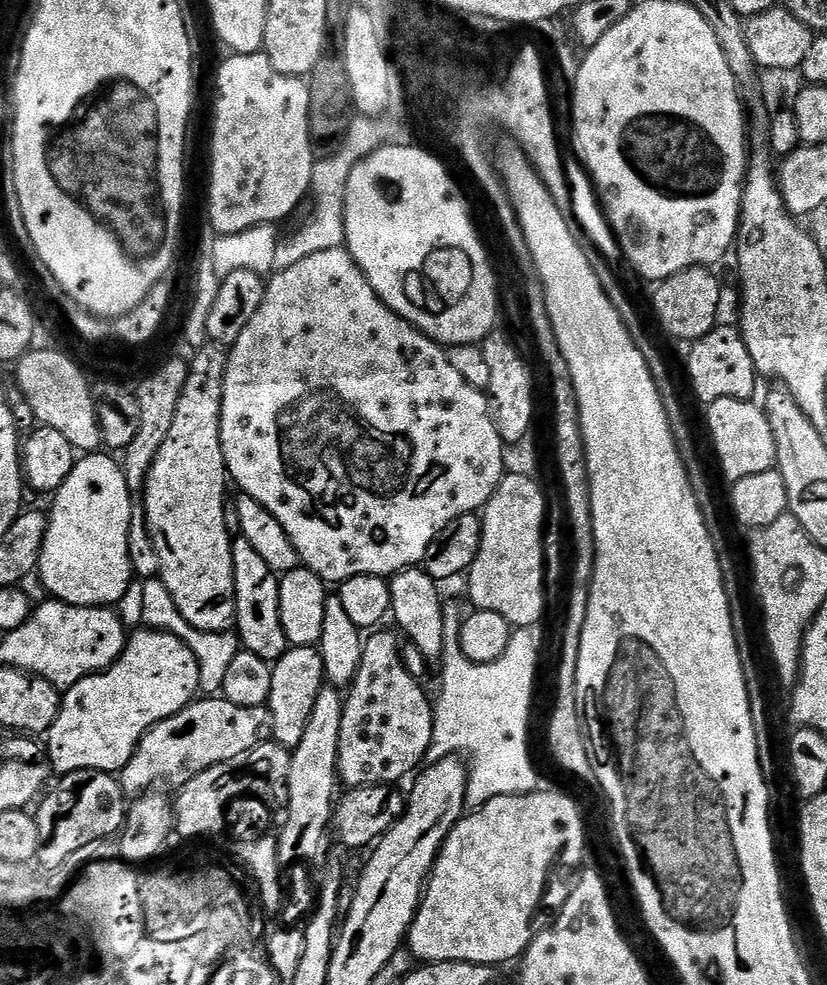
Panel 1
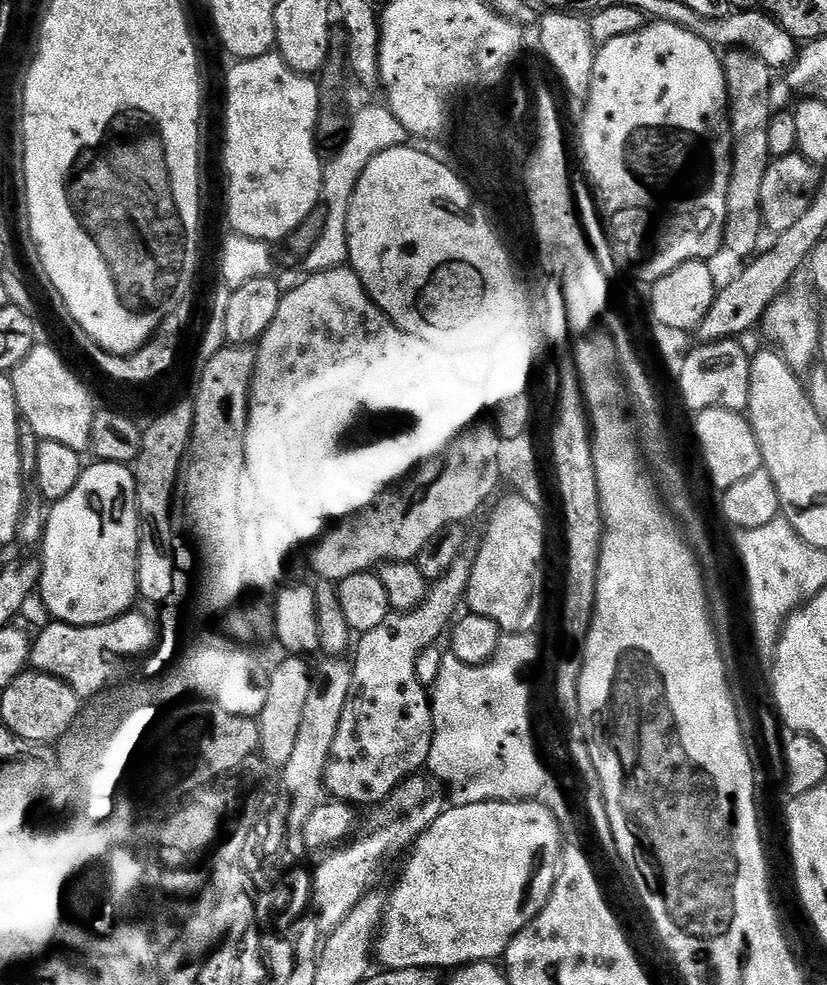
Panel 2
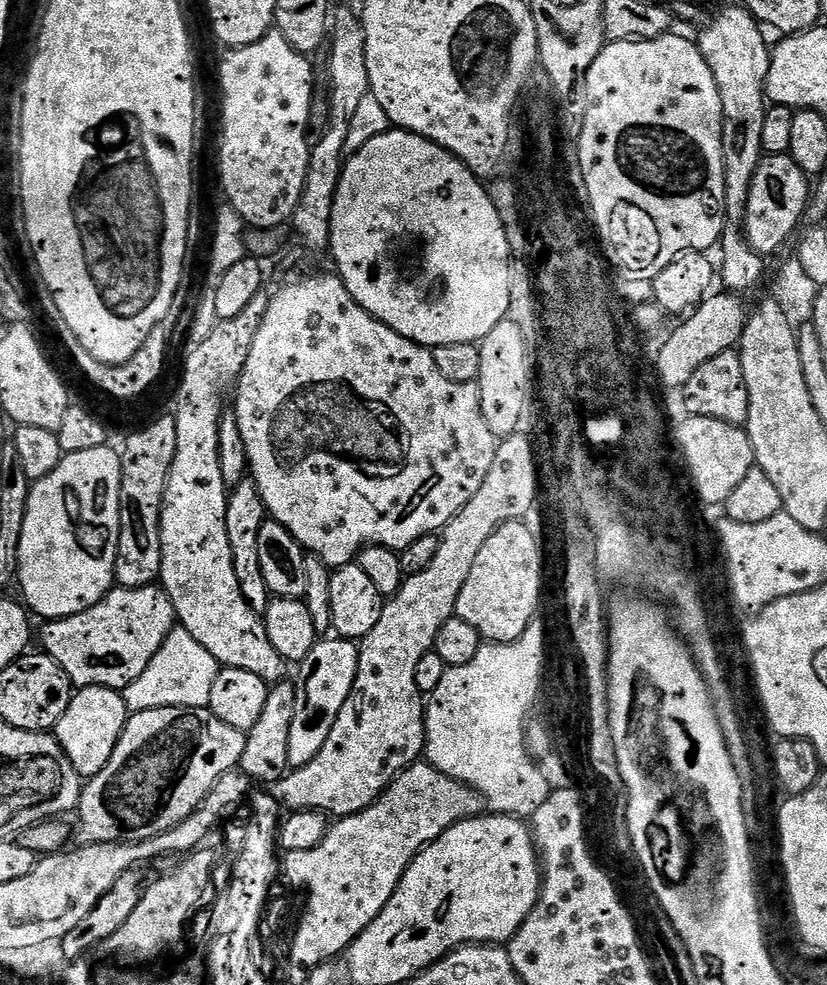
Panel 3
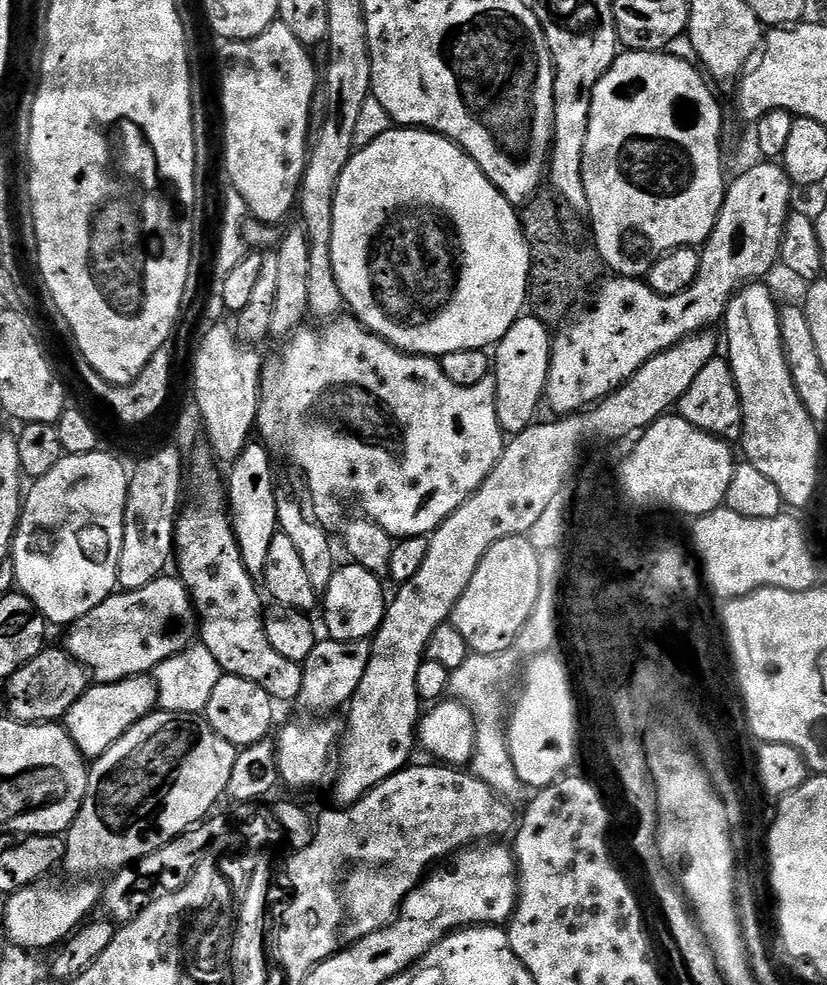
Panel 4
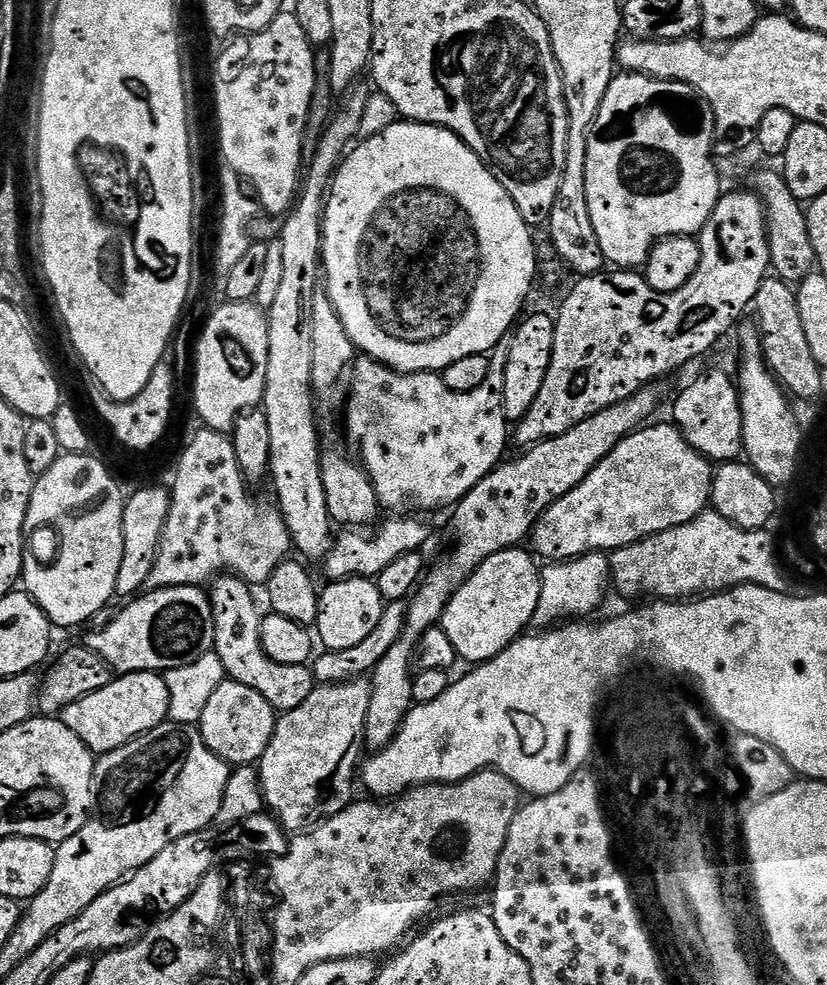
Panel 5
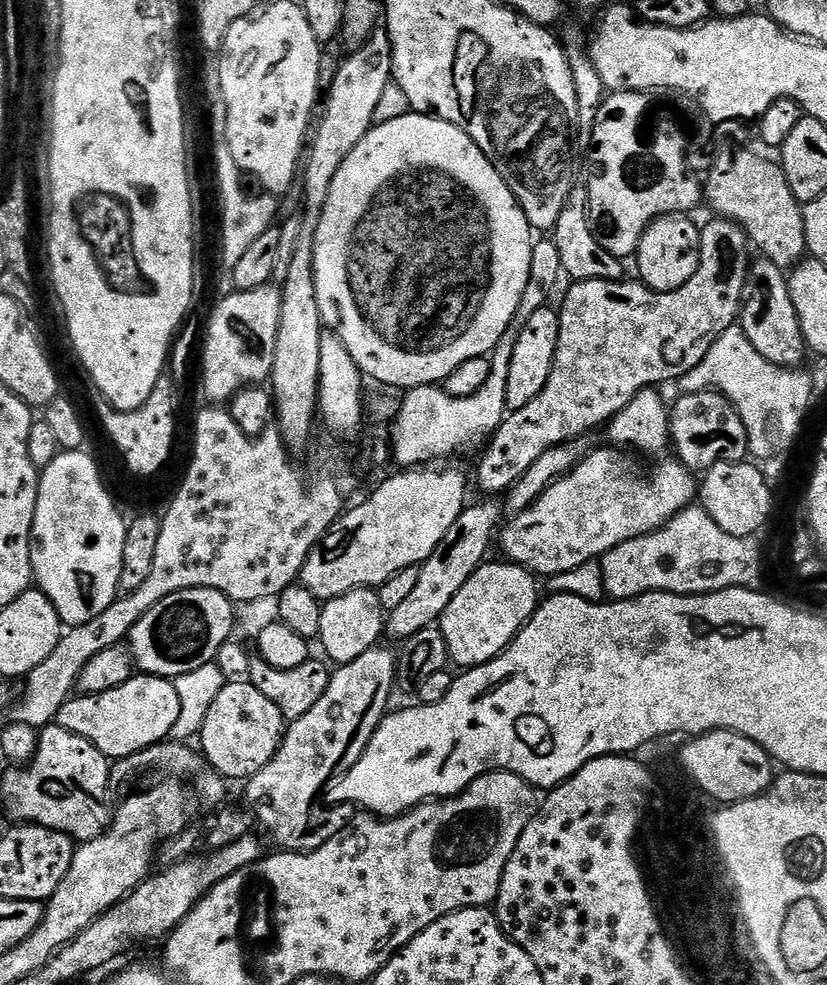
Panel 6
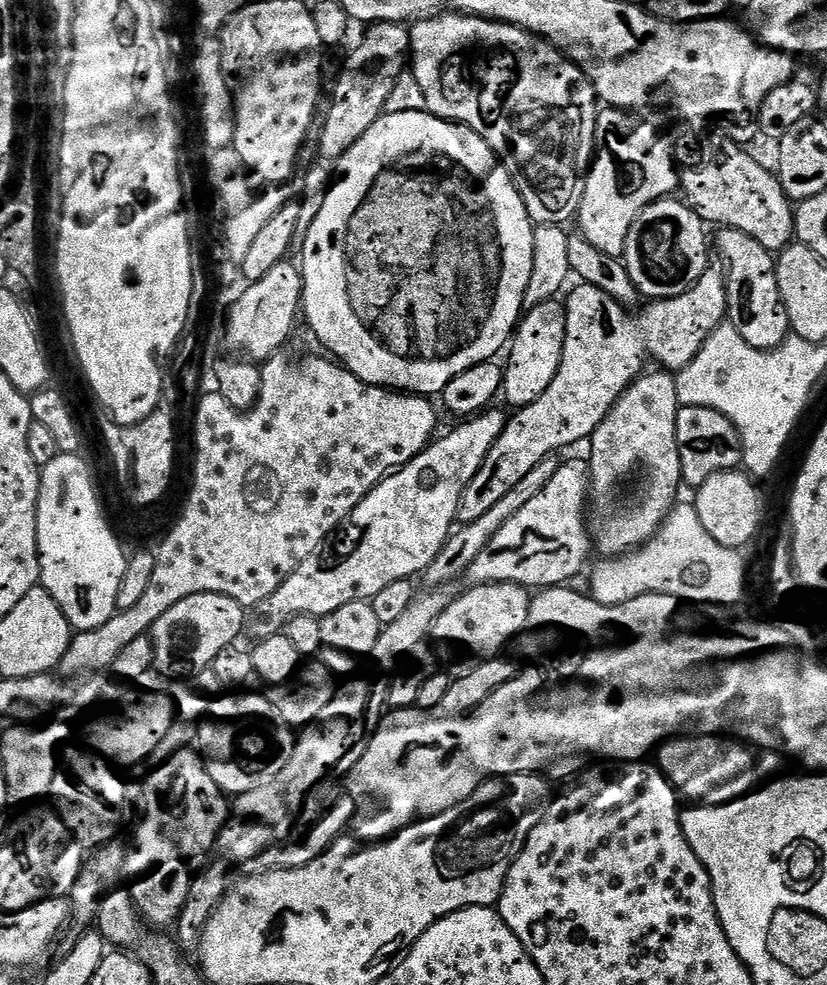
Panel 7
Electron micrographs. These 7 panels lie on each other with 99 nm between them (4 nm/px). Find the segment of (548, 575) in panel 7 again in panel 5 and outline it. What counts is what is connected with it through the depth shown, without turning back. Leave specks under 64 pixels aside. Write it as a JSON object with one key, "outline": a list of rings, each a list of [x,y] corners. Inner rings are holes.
{"outline":[[[649,423],[624,437],[574,490],[546,509],[532,528],[530,548],[541,561],[569,561],[590,552],[611,554],[634,542],[666,530],[674,530],[701,516],[712,498],[713,461],[707,460],[676,427],[675,423]]]}

